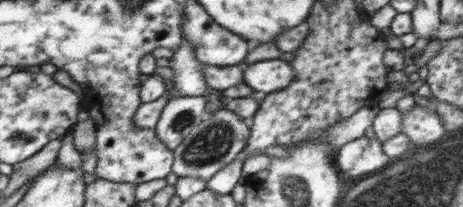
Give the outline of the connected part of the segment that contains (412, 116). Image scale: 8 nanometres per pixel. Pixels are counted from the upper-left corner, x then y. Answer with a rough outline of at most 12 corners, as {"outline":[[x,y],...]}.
{"outline":[[413,104],[401,130],[417,147],[442,140],[446,129],[436,114]]}

